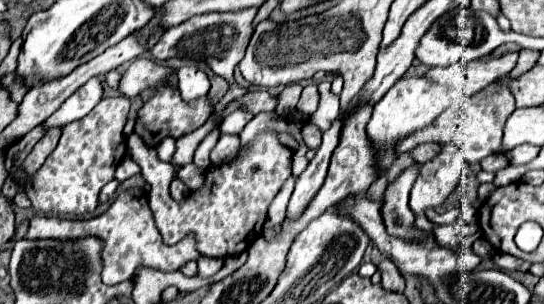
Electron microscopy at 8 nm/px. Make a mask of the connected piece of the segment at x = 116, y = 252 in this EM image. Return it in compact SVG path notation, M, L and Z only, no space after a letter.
M138 187L122 191L106 213L88 221L68 221L68 219L58 219L48 215L34 215L30 219L30 229L26 237L28 239L58 239L58 241L76 241L86 237L100 239L102 241L100 279L104 285L118 285L122 281L132 279L132 269L136 269L136 265L146 265L158 271L176 271L184 263L200 257L200 253L196 253L194 249L192 237L174 247L168 247L162 243L160 231L156 229L152 211L146 203L146 195Z

